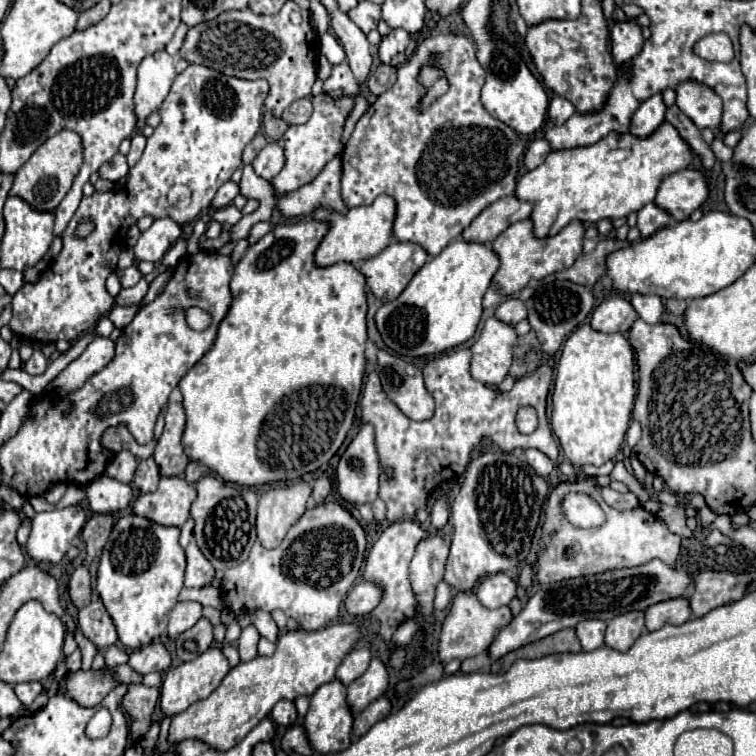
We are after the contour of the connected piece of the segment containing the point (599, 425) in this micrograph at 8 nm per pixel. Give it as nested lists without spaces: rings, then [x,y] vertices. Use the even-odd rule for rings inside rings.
[[[581,325],[565,341],[555,377],[551,427],[559,437],[563,455],[575,467],[585,463],[599,467],[617,457],[637,393],[633,373],[633,347],[621,333],[599,333]]]

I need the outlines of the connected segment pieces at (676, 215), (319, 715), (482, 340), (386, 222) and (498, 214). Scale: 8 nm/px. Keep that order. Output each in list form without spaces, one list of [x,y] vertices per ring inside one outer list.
[[[683,169],[665,177],[659,185],[655,205],[675,221],[687,219],[707,199],[707,181],[699,171]]]
[[[335,679],[331,683],[321,685],[313,695],[309,703],[309,711],[305,715],[305,735],[309,739],[309,745],[317,753],[337,753],[345,751],[349,747],[349,735],[351,735],[351,725],[353,725],[353,715],[347,707],[345,701],[345,687]]]
[[[495,317],[487,319],[479,339],[471,347],[473,379],[489,387],[497,387],[507,377],[515,343],[517,343],[517,333],[511,325],[501,323]]]
[[[379,195],[371,205],[353,207],[345,215],[337,211],[329,213],[329,217],[325,219],[329,229],[315,251],[317,267],[329,267],[345,261],[345,263],[353,263],[359,269],[369,257],[379,255],[391,243],[393,219],[395,219],[395,201],[389,195]]]
[[[513,195],[499,199],[497,203],[489,205],[473,223],[463,231],[463,239],[469,243],[483,243],[489,245],[499,233],[503,233],[509,225],[529,219],[531,215],[531,203],[519,201]]]

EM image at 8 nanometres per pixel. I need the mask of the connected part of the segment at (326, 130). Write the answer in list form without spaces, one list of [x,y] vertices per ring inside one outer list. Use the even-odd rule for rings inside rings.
[[[325,93],[313,97],[313,115],[307,123],[303,125],[291,125],[285,135],[283,135],[283,143],[285,143],[285,167],[281,169],[281,173],[271,181],[277,195],[287,195],[295,189],[299,189],[301,185],[309,183],[311,179],[315,179],[315,175],[321,173],[321,169],[343,151],[343,145],[339,141],[341,137],[341,127],[345,123],[345,119],[349,117],[349,111],[353,109],[353,97],[339,97],[333,99]]]

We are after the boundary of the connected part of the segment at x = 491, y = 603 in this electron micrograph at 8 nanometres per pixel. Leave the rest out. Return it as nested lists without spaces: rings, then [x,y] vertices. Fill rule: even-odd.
[[[495,573],[495,575],[487,575],[485,579],[481,579],[481,583],[477,583],[473,591],[485,607],[497,609],[497,607],[507,605],[515,597],[517,585],[509,575]]]

